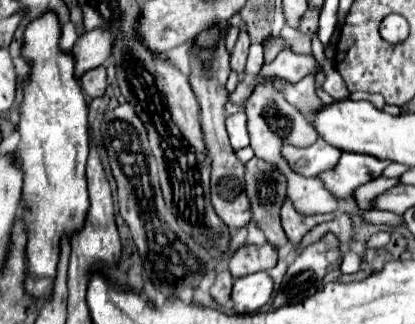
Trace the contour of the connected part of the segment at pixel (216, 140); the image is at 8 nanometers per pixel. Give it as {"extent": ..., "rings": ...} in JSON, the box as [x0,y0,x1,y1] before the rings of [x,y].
{"extent":[191,44,251,230],"rings":[[[221,44],[221,52],[217,52],[217,60],[213,60],[213,76],[209,76],[209,80],[201,80],[201,72],[197,72],[197,64],[191,64],[191,88],[201,106],[201,130],[207,146],[207,156],[211,160],[211,204],[217,216],[231,230],[237,230],[249,224],[251,204],[245,194],[245,166],[235,156],[225,130],[225,118],[227,118],[225,104],[229,96],[229,92],[225,90],[225,82],[229,72],[231,72],[231,66],[229,66],[229,54],[225,50],[225,44]]]}

